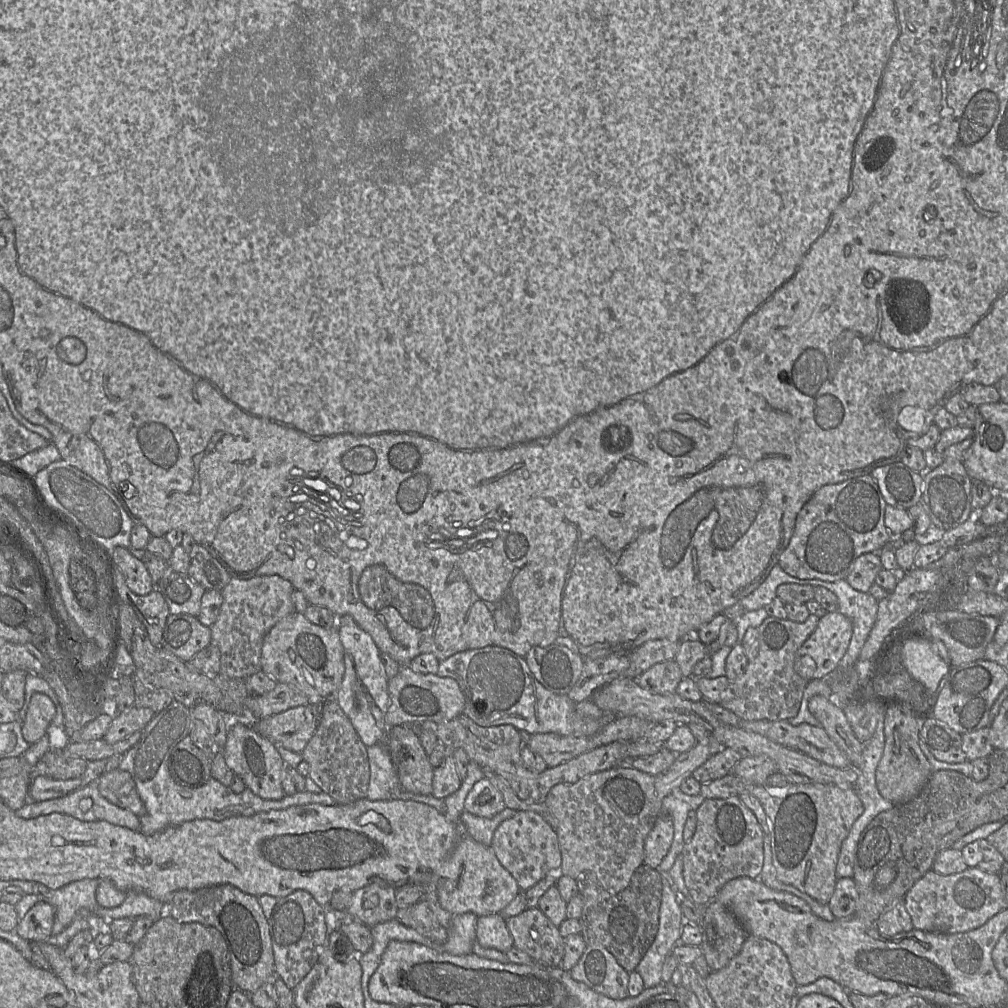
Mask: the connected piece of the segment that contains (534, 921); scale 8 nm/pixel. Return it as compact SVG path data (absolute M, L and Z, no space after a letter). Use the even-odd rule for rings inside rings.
M538 907L526 908L505 921L513 938L514 947L543 966L561 965L565 940L560 935L559 929Z

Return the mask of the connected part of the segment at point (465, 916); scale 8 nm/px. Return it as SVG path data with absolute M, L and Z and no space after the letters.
M471 912L452 915L451 924L447 930L448 939L443 944L433 945L433 949L452 955L472 953L476 940L476 923L478 916Z

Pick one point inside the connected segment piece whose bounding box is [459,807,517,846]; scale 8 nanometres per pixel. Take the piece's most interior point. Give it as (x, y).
(481, 829)

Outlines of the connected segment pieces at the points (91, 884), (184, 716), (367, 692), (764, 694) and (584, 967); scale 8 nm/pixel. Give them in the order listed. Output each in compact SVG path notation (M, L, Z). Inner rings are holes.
M102 879L75 881L57 890L41 895L23 895L14 906L21 920L27 911L40 902L47 902L55 909L52 935L61 933L75 919L86 919L90 927L100 927L97 923L96 909L101 907L96 900L97 888Z
M173 700L168 707L153 716L142 729L137 743L121 756L118 769L132 776L137 792L146 808L145 815L139 817L140 831L144 835L152 835L167 827L196 819L221 821L229 817L253 816L261 812L282 810L296 805L318 803L330 806L336 804L334 799L324 792L304 791L284 796L280 800L262 799L248 788L236 794L230 787L224 786L212 777L197 788L185 788L176 784L169 773L168 761L176 745L189 735L192 719L190 709Z
M351 616L337 617L337 631L344 650L345 672L336 701L347 715L366 747L386 742L386 713L389 705L388 678L381 662L381 651L373 638Z
M810 614L804 622L768 616L758 627L758 656L748 662L743 675L729 683L721 693L719 704L742 720L780 721L796 717L808 681L796 673L795 657L800 647L816 629L819 620L815 614Z
M601 944L587 945L570 974L574 980L611 999L621 1000L630 996L629 973Z

